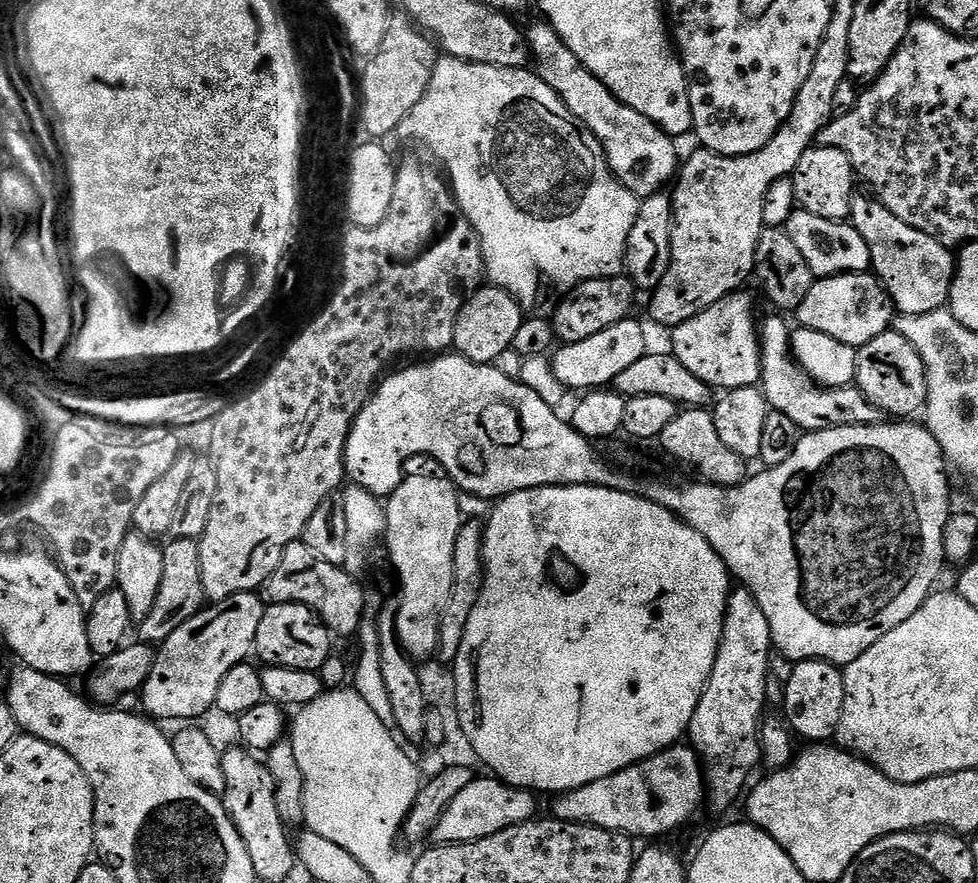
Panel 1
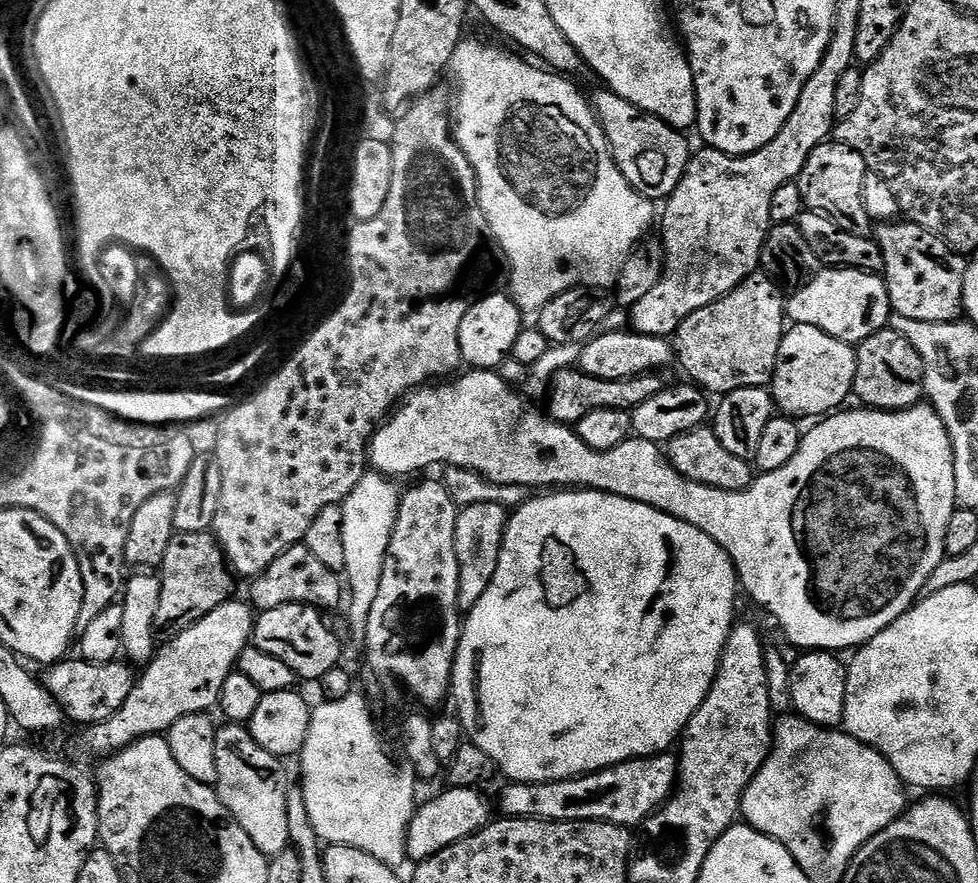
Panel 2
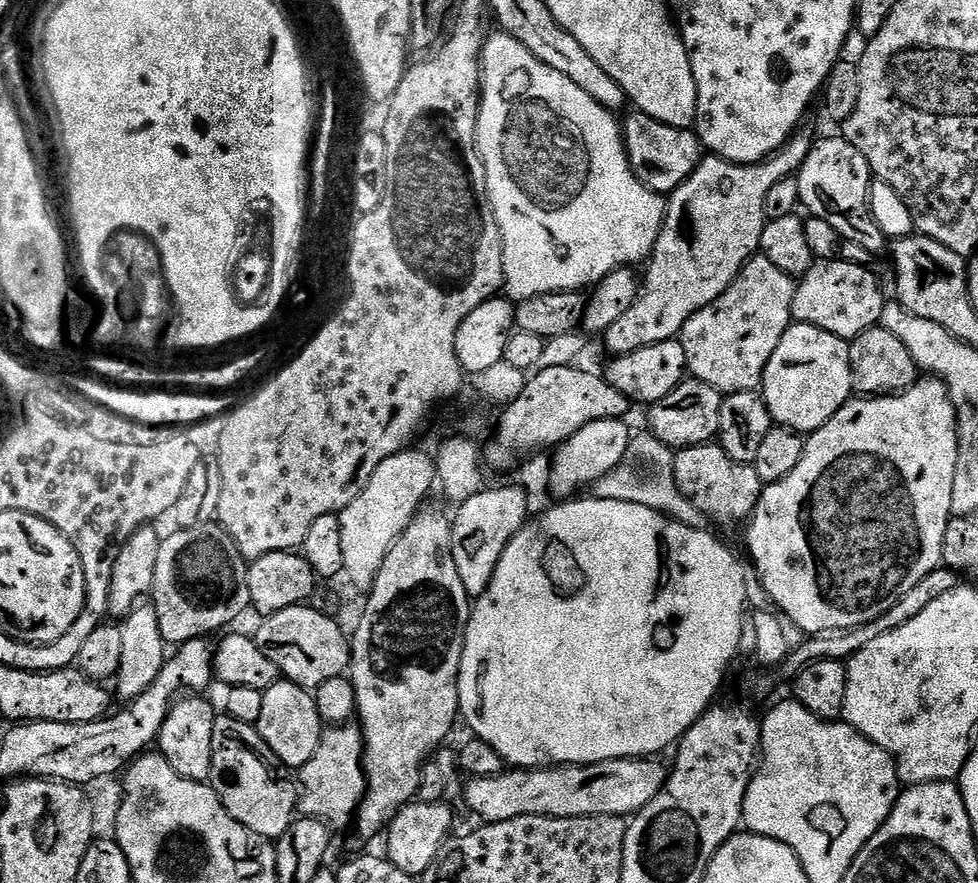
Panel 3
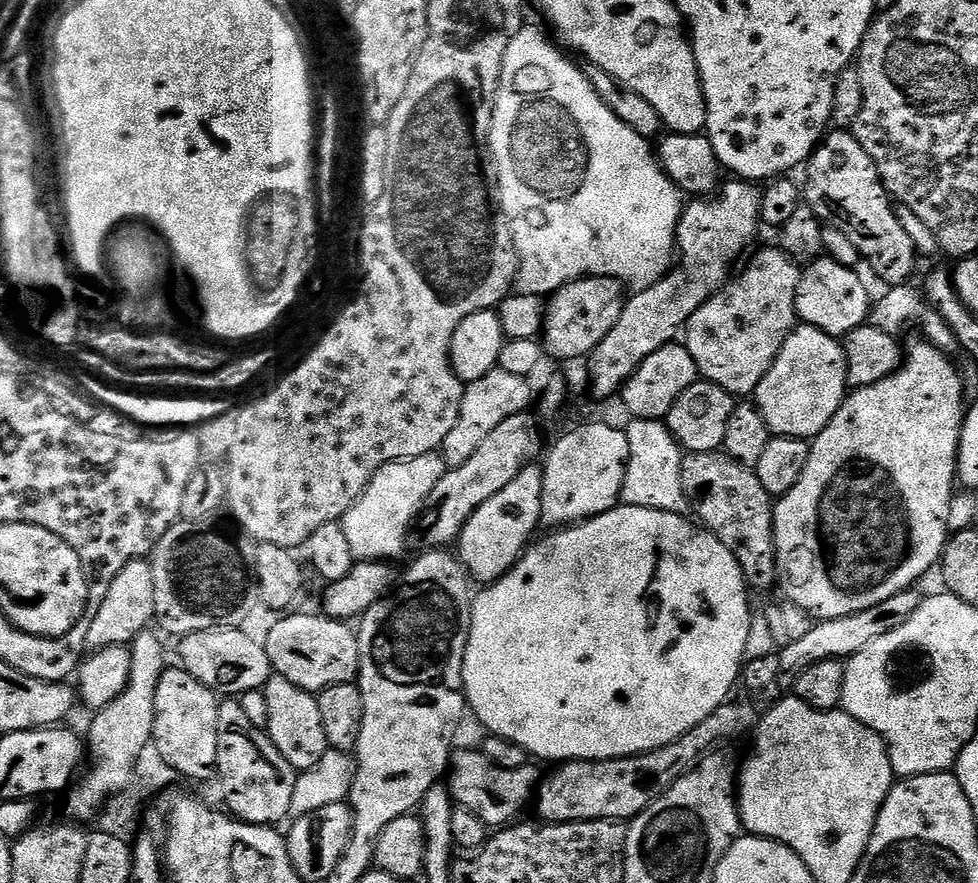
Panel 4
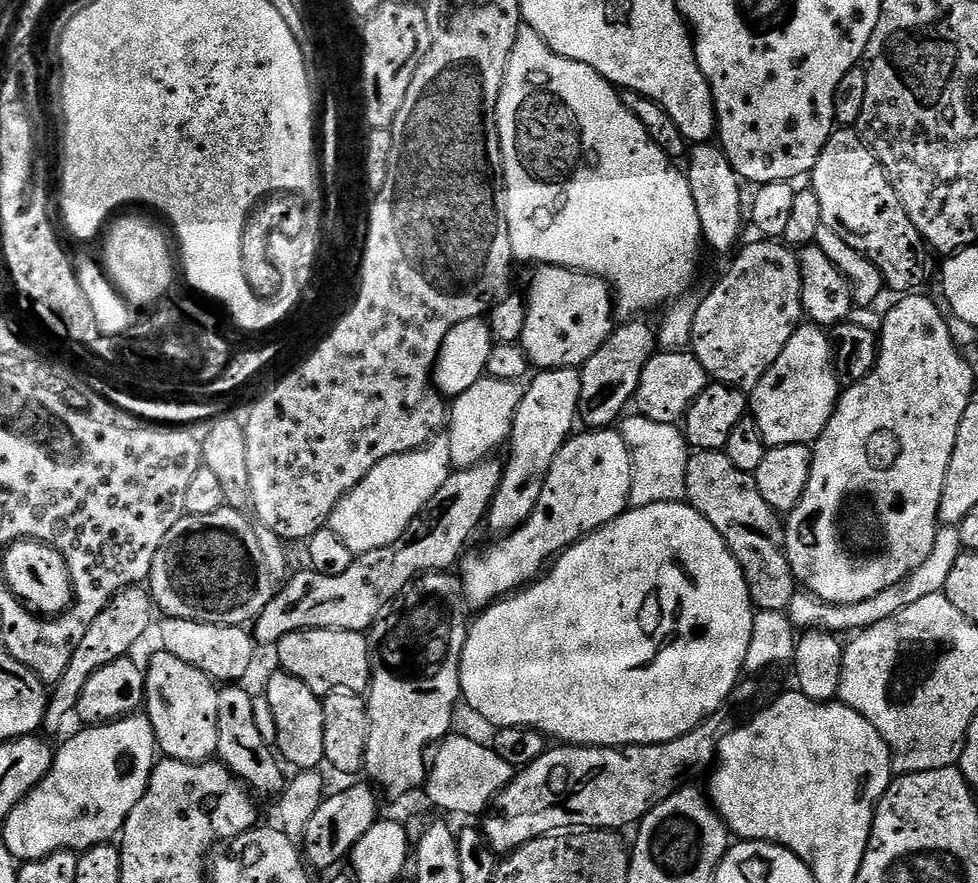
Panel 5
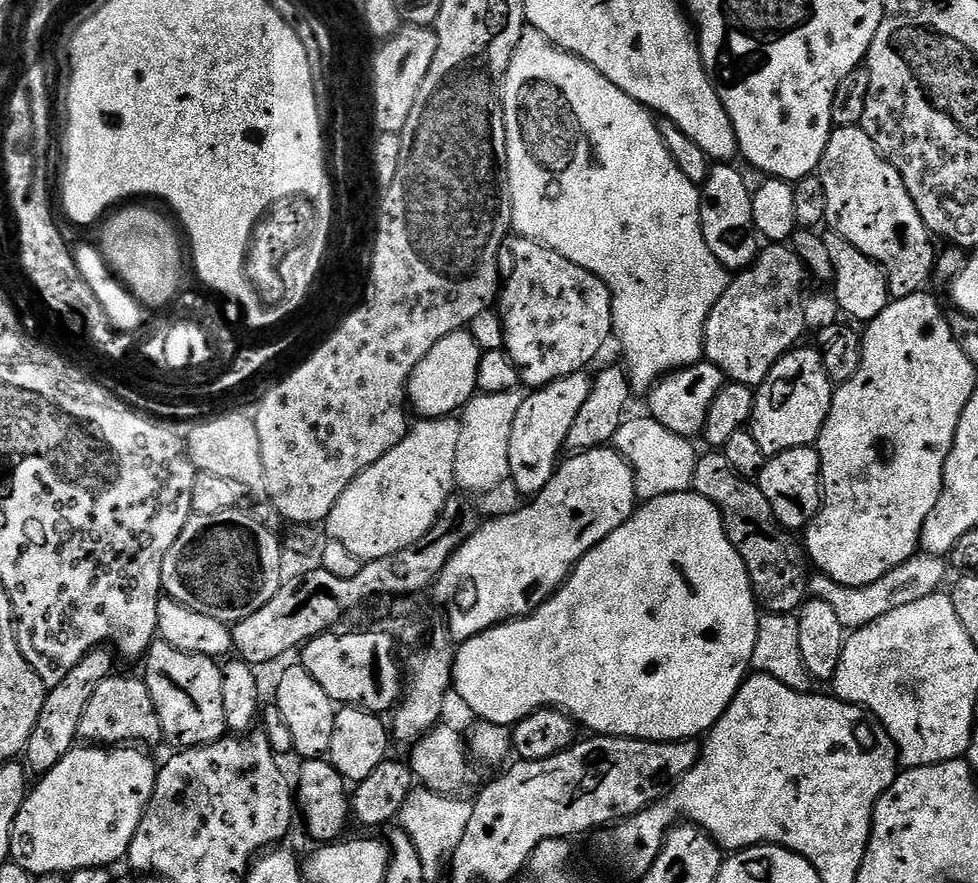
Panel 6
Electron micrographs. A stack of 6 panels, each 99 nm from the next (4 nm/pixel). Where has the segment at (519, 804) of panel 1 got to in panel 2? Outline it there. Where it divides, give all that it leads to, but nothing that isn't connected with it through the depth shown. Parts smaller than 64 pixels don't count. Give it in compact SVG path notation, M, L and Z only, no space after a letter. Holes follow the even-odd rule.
M445 787L441 796L428 800L417 807L408 827L408 860L419 862L429 860L434 854L454 846L462 838L472 836L490 823L488 804L479 796L476 788Z

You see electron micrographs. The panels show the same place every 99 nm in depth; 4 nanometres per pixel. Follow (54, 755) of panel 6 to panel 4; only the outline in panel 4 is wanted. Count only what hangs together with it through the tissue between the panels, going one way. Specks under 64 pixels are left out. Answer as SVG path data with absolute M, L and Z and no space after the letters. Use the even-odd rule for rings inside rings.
M144 558L132 560L121 570L118 578L110 582L110 590L106 590L106 598L102 598L102 606L98 606L98 614L94 614L90 622L85 649L95 650L114 644L131 645L137 634L145 631L155 619L154 574L151 563Z

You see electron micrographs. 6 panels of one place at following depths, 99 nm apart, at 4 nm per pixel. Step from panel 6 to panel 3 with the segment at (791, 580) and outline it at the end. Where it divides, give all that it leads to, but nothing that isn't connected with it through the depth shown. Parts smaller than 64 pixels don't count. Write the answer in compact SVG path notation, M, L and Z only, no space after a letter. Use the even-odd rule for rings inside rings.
M716 442L679 449L672 457L672 470L673 478L677 487L680 488L681 494L716 524L741 523L740 525L743 525L758 506L760 494L766 487L758 478L753 465L734 462L734 458L730 458L730 454L726 454L726 450Z

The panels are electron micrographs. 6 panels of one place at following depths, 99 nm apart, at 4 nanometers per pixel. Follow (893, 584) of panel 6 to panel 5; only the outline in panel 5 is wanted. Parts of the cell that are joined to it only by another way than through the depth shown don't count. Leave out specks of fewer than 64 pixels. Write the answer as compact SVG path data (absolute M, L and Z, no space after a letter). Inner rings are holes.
M944 526L937 531L934 550L930 550L930 558L918 566L906 578L900 582L894 582L894 586L886 586L882 594L874 594L874 598L866 598L866 602L854 602L853 604L827 604L818 594L807 590L797 590L794 598L790 598L790 606L786 609L790 623L796 630L808 630L813 626L819 626L823 631L833 634L855 634L864 631L865 628L874 626L878 622L886 622L894 614L906 610L906 606L914 606L914 602L928 597L930 594L943 592L946 586L946 578L954 562L958 562L962 549L960 546L960 530L956 526Z

